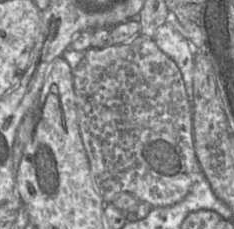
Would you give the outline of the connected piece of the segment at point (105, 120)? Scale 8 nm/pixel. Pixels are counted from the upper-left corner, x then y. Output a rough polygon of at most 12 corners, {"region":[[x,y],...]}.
{"region":[[153,38],[73,70],[105,204],[182,201],[204,174],[192,104]]}

